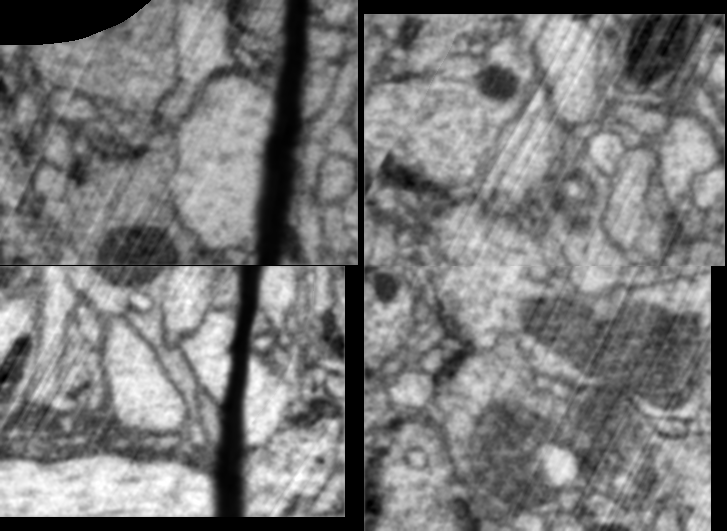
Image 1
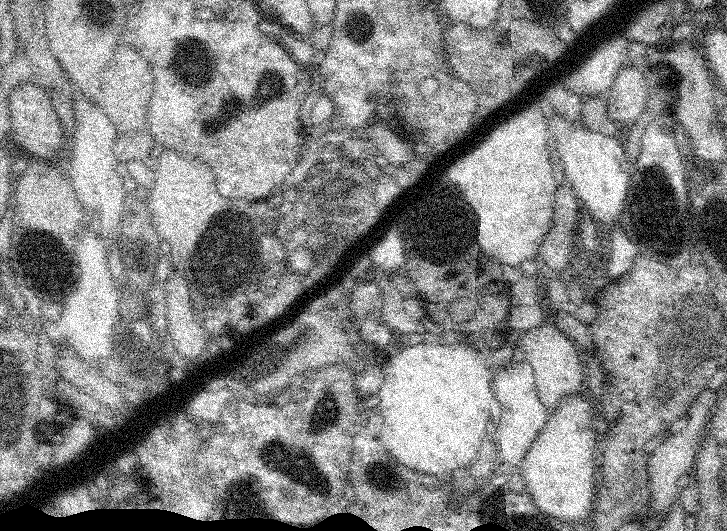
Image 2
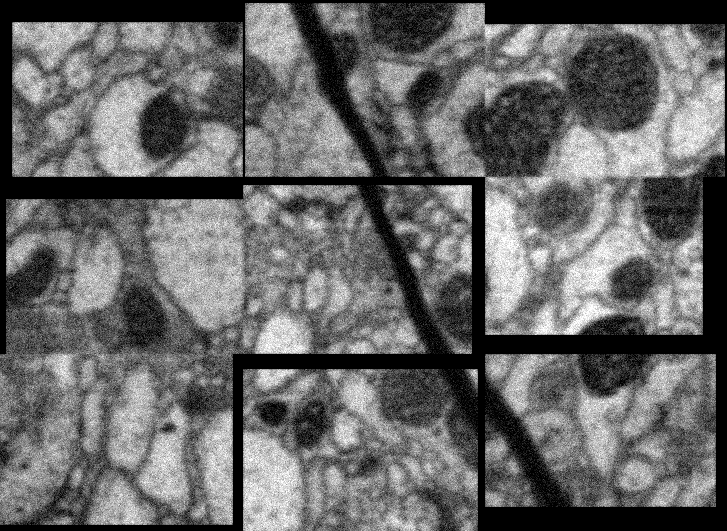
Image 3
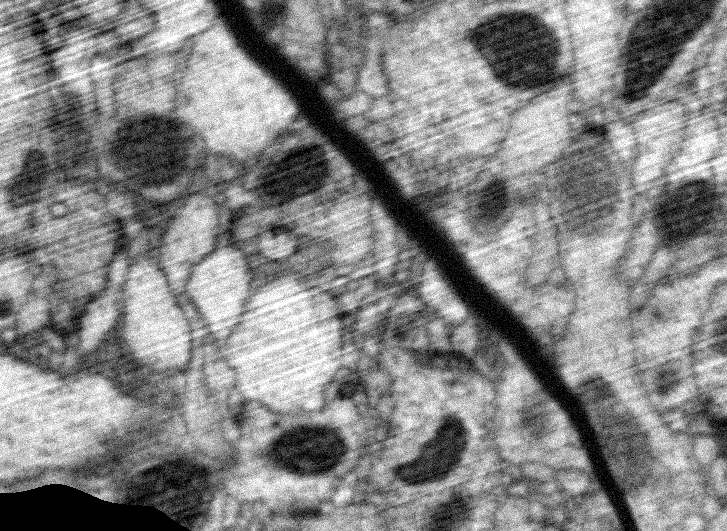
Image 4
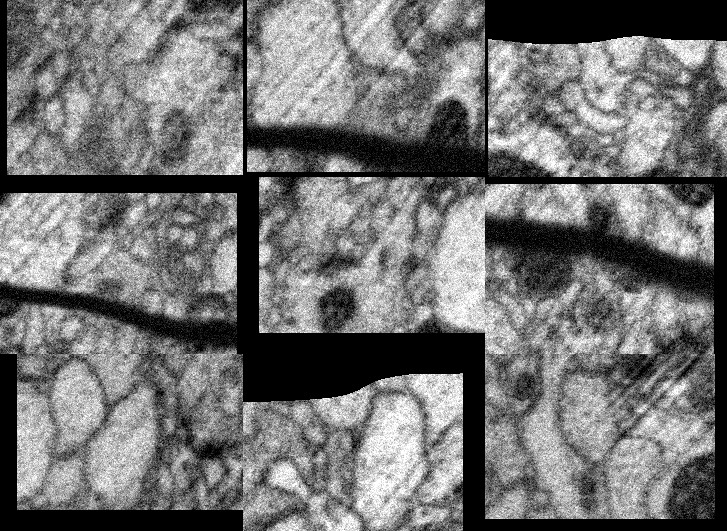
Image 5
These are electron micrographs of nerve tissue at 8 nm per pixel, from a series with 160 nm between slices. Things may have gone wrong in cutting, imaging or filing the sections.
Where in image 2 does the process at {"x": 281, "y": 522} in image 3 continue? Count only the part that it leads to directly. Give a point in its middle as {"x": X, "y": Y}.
{"x": 435, "y": 397}

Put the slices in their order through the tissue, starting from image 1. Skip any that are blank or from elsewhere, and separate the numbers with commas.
1, 4, 5, 2, 3

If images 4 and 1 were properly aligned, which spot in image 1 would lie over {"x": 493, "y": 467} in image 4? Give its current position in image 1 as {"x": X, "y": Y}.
{"x": 475, "y": 515}

